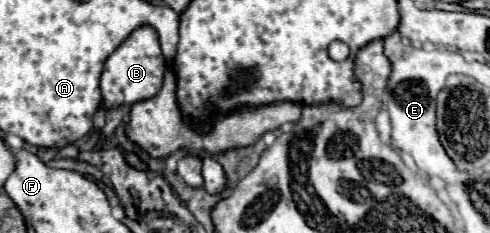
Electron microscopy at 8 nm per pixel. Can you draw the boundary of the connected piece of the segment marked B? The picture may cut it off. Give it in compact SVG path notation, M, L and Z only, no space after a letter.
M139 27L133 31L125 43L105 61L105 71L101 77L101 93L103 93L103 107L113 109L119 105L133 105L145 99L151 99L161 91L165 73L165 59L161 55L159 39L155 29Z

